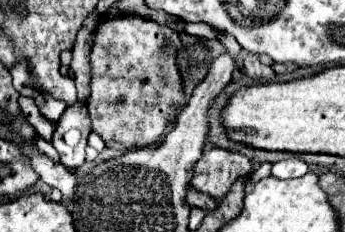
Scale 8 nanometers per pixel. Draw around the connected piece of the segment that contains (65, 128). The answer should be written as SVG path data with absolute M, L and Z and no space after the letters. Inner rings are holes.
M77 100L75 104L67 106L67 110L61 114L51 140L53 148L61 156L63 166L79 168L85 162L89 132L91 132L89 114L85 110L85 104Z

